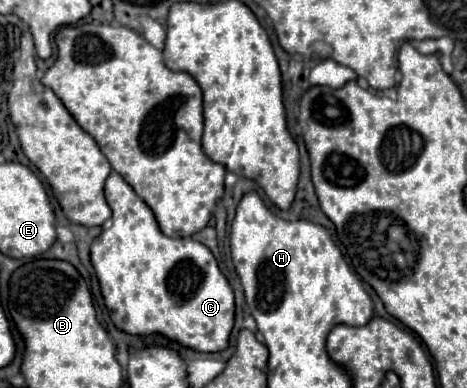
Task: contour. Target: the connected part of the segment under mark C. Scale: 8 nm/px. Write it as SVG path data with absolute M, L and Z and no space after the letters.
M111 172L111 176L107 178L105 182L105 198L107 198L107 204L109 208L113 210L113 216L111 216L111 226L105 228L91 244L91 264L95 268L95 274L97 274L97 280L99 280L99 288L101 288L101 296L103 296L103 302L109 310L109 316L111 316L111 322L117 326L117 330L121 332L127 332L127 334L133 334L133 336L149 336L149 334L161 334L165 336L167 340L173 340L185 348L191 348L195 352L219 352L219 350L225 350L227 344L229 344L229 334L231 334L231 328L233 328L233 318L235 318L235 302L233 302L233 290L227 282L227 278L221 274L219 266L217 266L217 260L213 258L211 250L193 240L193 238L167 238L159 226L157 226L157 220L151 212L151 208L133 192L133 188L117 174L117 172Z

